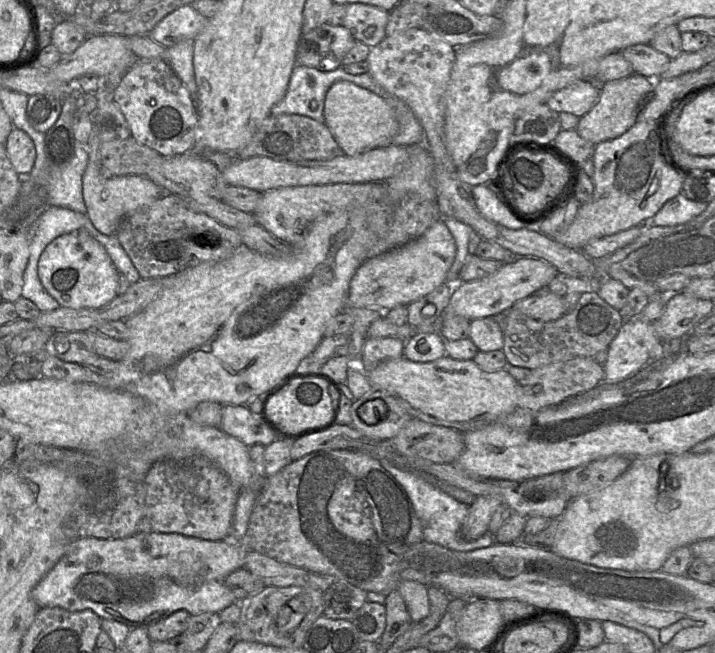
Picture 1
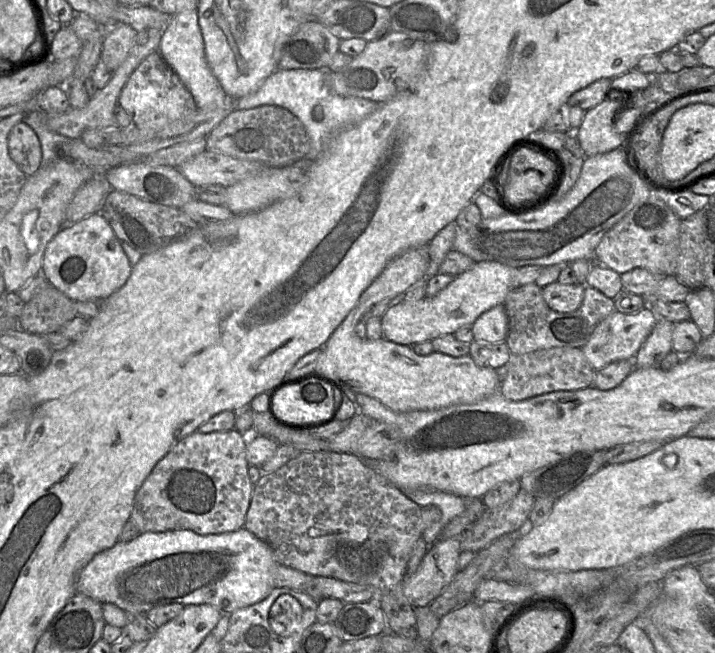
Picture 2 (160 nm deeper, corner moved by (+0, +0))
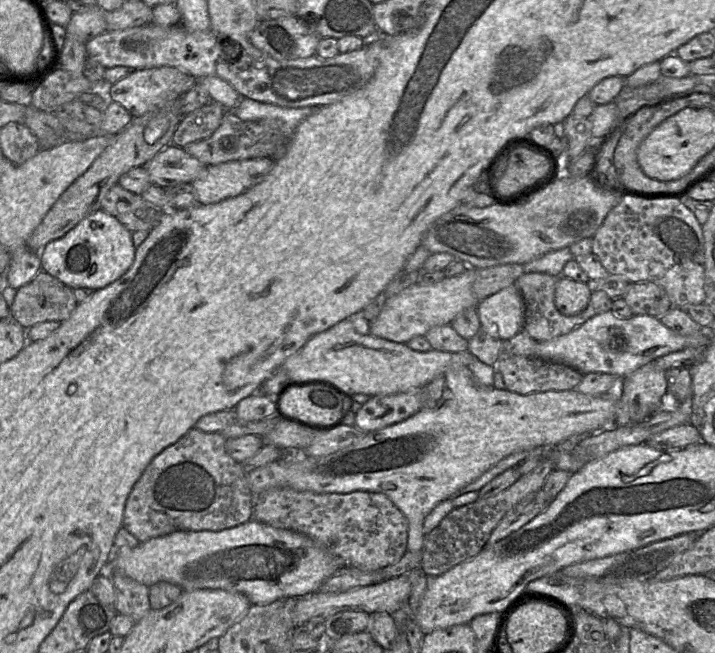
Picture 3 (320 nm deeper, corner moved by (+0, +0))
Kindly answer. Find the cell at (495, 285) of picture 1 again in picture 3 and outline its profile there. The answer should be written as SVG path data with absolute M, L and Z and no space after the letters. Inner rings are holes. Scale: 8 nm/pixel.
M467 267L462 273L431 285L418 282L386 299L379 315L369 322L370 334L398 343L407 343L415 336L424 336L431 328L450 324L465 309L479 303L473 292L476 269Z

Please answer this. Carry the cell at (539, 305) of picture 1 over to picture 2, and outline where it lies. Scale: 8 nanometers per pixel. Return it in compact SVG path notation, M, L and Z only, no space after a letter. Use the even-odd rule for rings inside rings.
M557 281L542 288L542 296L552 310L571 313L581 306L586 287L579 283L565 285Z

